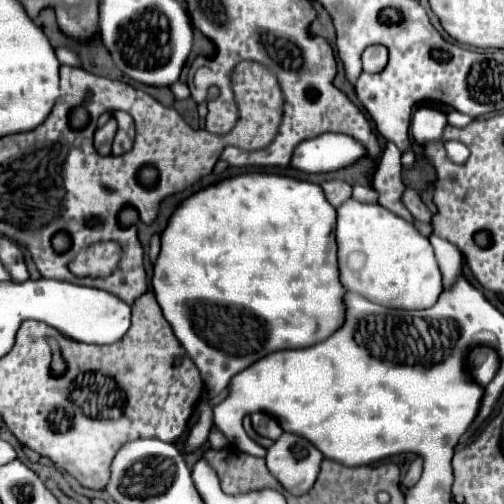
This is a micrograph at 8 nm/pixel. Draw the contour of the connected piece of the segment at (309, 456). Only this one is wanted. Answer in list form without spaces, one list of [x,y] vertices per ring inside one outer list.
[[[283,432],[273,446],[267,448],[267,468],[281,482],[281,486],[301,496],[315,484],[323,454],[305,438]]]

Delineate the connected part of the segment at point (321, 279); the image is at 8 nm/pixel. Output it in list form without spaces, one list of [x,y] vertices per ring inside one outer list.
[[[239,174],[233,178],[227,178],[219,184],[213,184],[205,190],[199,190],[173,212],[165,232],[161,234],[161,252],[153,268],[151,284],[157,296],[157,302],[163,310],[163,316],[171,324],[175,336],[187,350],[187,354],[193,358],[195,366],[201,372],[201,378],[207,388],[207,396],[217,396],[221,390],[225,390],[235,374],[249,368],[253,362],[263,358],[265,354],[277,352],[277,350],[289,350],[289,348],[307,348],[313,346],[325,338],[329,338],[341,324],[345,322],[345,288],[339,280],[339,264],[337,264],[337,240],[335,240],[335,222],[337,222],[337,210],[327,202],[323,188],[313,182],[279,176],[279,174]]]

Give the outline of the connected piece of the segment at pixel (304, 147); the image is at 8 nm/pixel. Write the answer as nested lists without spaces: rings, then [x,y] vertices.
[[[321,134],[301,142],[293,152],[291,166],[301,172],[331,172],[365,156],[365,148],[345,134]]]

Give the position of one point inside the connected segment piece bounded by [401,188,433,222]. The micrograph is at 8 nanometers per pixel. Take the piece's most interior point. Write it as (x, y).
(410, 197)

